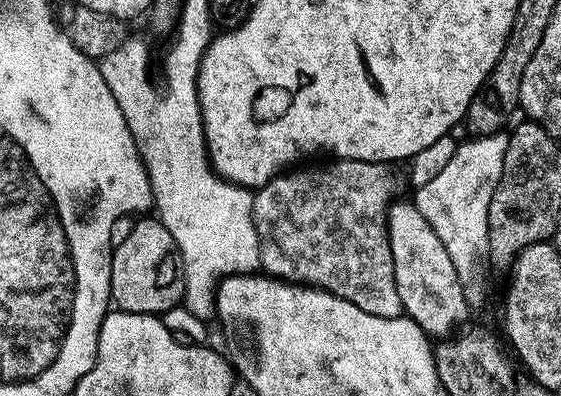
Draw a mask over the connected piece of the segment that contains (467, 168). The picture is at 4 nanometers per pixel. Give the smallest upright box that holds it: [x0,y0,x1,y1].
[415,130,509,309]

